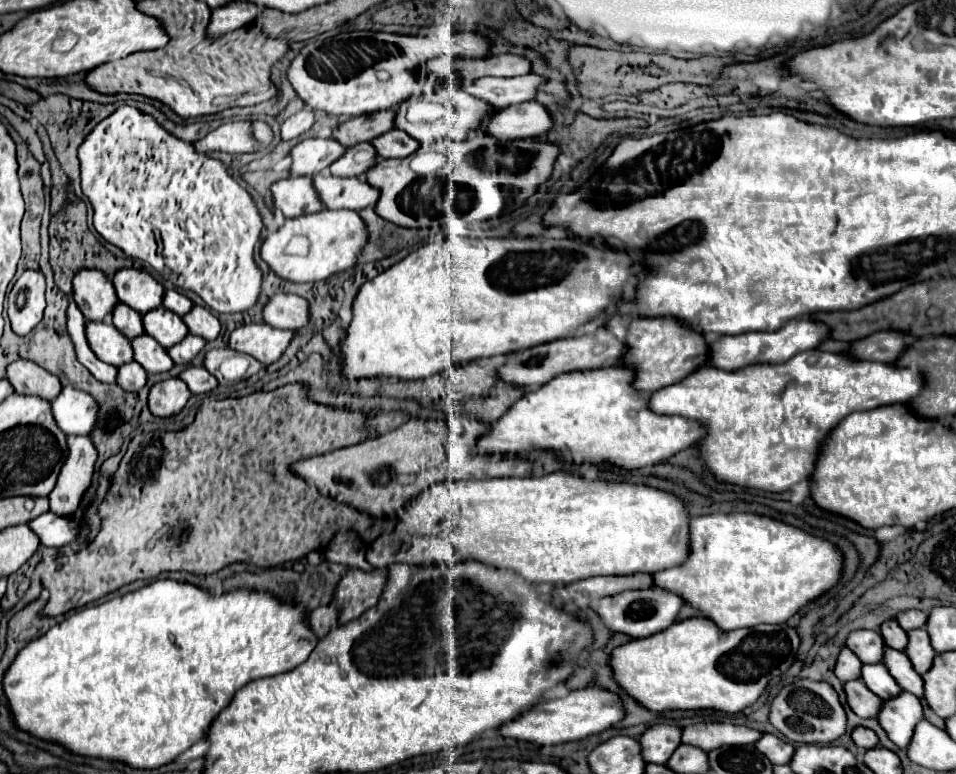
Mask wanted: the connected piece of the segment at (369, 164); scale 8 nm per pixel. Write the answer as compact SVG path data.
M361 142L357 146L351 146L337 162L331 164L331 174L333 176L343 176L343 178L363 178L369 168L373 168L377 162L377 150L371 142Z

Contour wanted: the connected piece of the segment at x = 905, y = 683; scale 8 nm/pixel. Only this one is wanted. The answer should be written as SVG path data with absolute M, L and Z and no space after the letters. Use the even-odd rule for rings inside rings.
M885 648L885 662L887 670L891 672L891 676L897 680L897 684L905 690L911 692L915 696L923 696L923 678L915 672L911 660L907 658L905 652L893 650L893 648Z

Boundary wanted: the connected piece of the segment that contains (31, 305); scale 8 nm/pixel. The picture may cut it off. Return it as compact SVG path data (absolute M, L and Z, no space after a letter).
M25 270L9 292L9 318L17 334L31 332L43 318L45 276L41 270Z

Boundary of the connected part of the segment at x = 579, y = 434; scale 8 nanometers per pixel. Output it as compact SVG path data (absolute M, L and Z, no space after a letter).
M621 362L607 368L575 370L559 374L539 390L531 390L519 402L515 402L509 408L509 412L493 424L491 432L477 442L477 448L479 452L517 452L529 448L553 448L559 450L565 460L569 460L571 452L571 458L577 464L609 460L623 468L641 468L663 462L705 438L707 428L701 422L683 416L665 416L653 412L649 408L649 394L637 390L633 382L635 382L635 368L625 366Z

